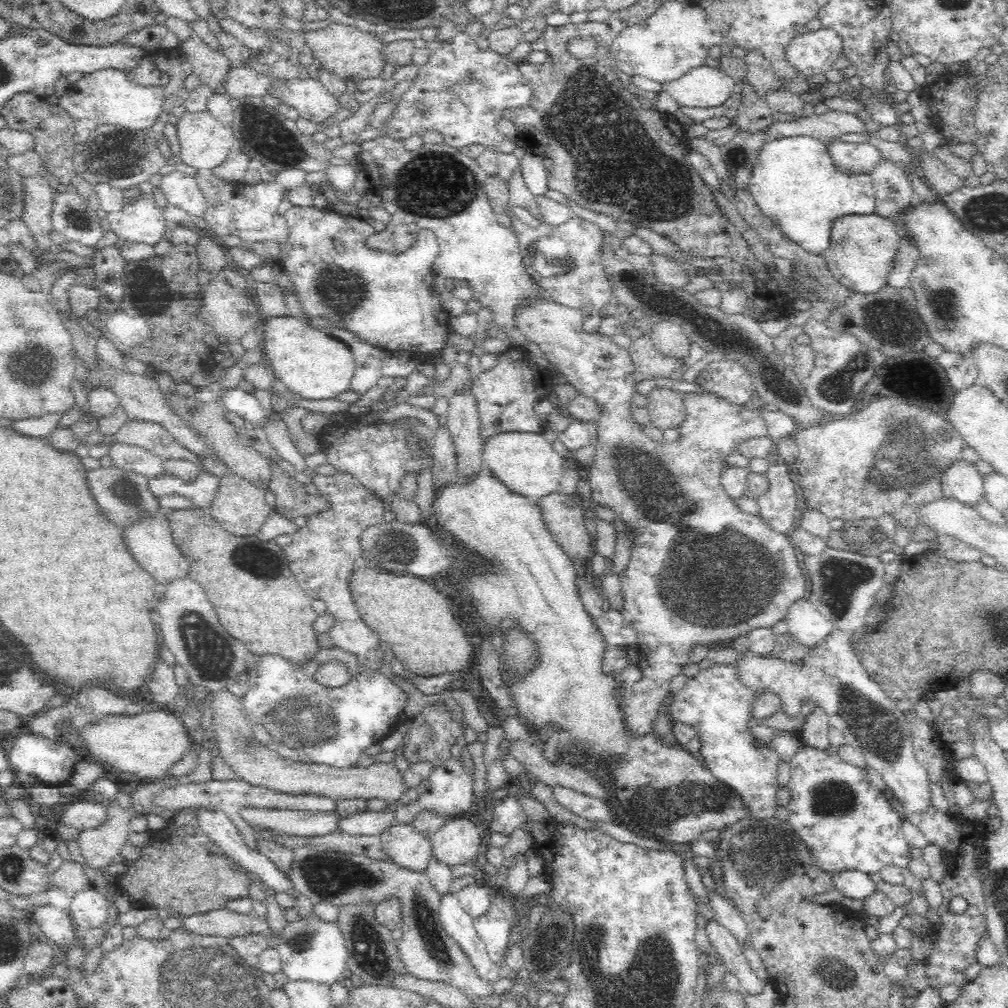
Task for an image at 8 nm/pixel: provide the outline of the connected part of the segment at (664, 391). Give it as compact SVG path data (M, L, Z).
M653 388L645 398L648 401L645 407L648 410L649 422L662 431L679 427L687 416L681 392L668 388Z

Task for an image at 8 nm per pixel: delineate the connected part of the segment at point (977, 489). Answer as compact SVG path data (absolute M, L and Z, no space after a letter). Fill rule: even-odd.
M960 459L943 474L941 490L946 498L975 509L986 497L984 482L985 476L975 466Z

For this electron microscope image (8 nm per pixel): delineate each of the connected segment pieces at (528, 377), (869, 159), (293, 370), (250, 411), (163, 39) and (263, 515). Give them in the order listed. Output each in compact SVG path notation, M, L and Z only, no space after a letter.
M510 347L508 351L497 356L497 364L487 371L482 370L471 383L471 389L478 401L478 413L480 413L480 438L486 442L491 436L504 432L540 433L546 429L545 421L535 413L533 406L537 401L547 398L552 393L550 386L552 380L551 371L539 368L530 359L527 353L520 347Z
M836 138L827 146L842 171L869 173L883 159L878 149L867 143L844 143Z
M294 312L263 319L264 349L262 354L269 358L273 368L274 379L278 380L286 389L308 400L336 399L338 394L350 390L356 365L354 365L353 352L349 346L346 346L344 342L340 342L338 338L328 335L325 330L314 328L311 324L304 323L304 318Z
M234 388L223 393L221 402L225 410L236 412L244 418L245 422L252 423L254 426L263 427L266 417L264 410L260 407L260 402L250 391Z
M158 20L150 26L126 34L124 38L121 38L115 44L155 52L160 49L172 49L181 46L181 41Z
M228 472L220 478L221 486L214 503L208 508L211 511L213 520L228 533L235 536L255 536L264 522L273 515L273 507L265 500L266 492L264 488L256 488L248 481L238 477L232 472Z

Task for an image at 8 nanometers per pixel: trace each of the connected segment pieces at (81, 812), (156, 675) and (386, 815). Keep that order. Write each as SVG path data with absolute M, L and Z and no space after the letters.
M89 801L70 803L60 820L80 831L98 828L108 820L108 805Z
M159 659L152 668L148 678L148 686L152 701L156 709L166 710L177 693L175 672L172 666Z
M392 807L379 811L366 811L354 816L341 817L337 824L337 831L348 836L374 836L382 832L395 819Z

